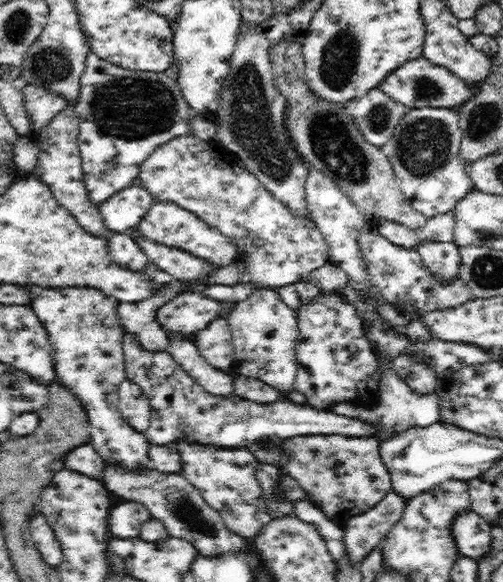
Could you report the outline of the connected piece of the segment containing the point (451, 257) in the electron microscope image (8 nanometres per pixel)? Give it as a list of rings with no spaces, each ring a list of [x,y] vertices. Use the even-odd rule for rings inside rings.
[[[424,241],[416,243],[417,250],[423,258],[423,264],[435,276],[441,286],[446,286],[451,278],[458,277],[460,270],[458,245]]]

